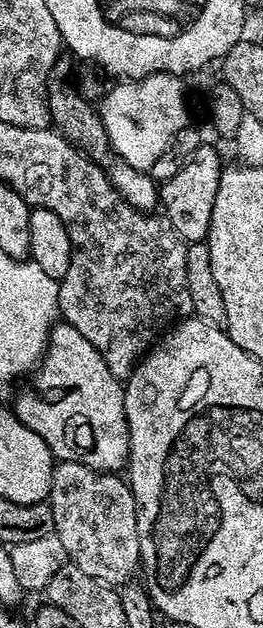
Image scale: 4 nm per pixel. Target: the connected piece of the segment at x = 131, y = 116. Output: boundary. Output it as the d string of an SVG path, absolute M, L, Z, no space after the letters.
M151 73L147 77L123 79L107 93L101 108L103 127L107 133L107 142L116 157L134 169L149 171L161 155L172 148L173 142L187 125L187 101L183 98L183 85L174 73Z

